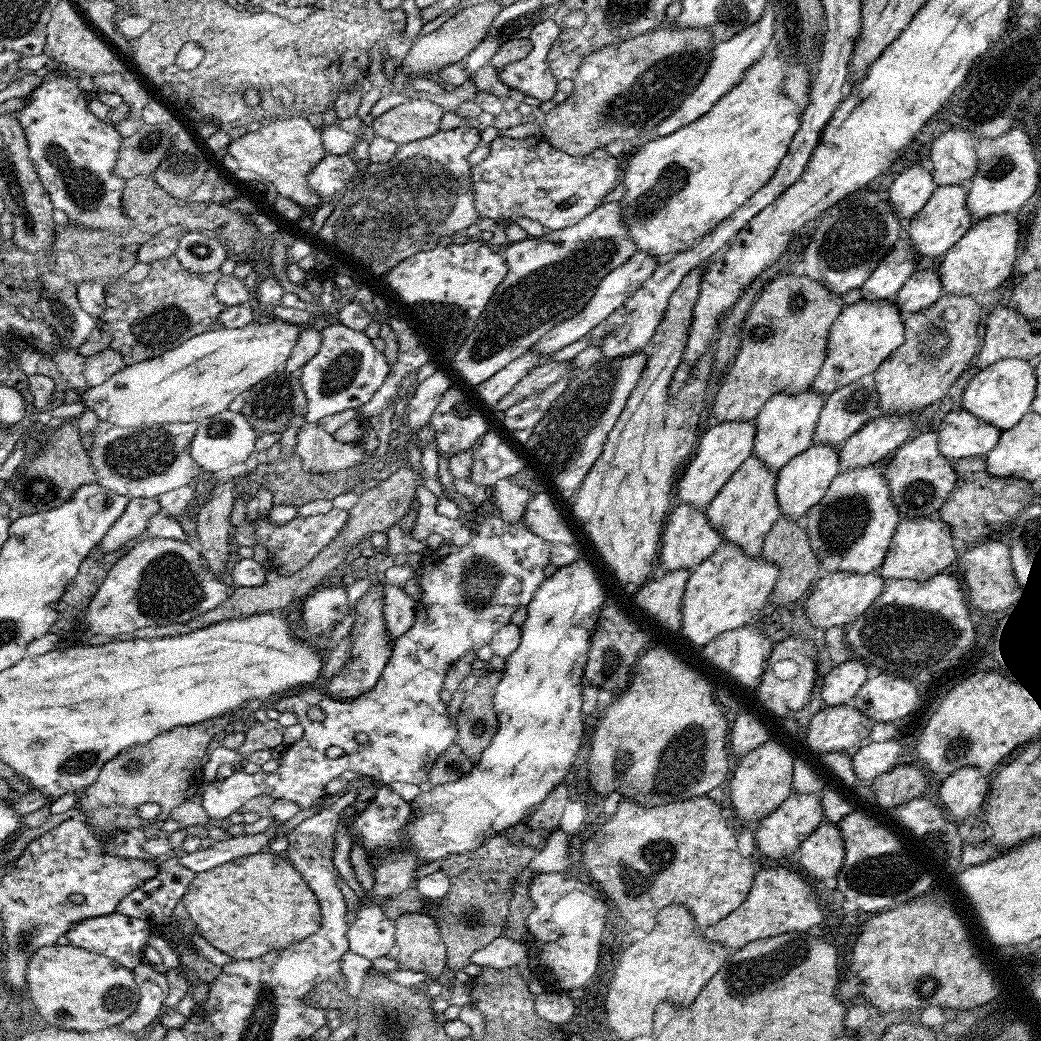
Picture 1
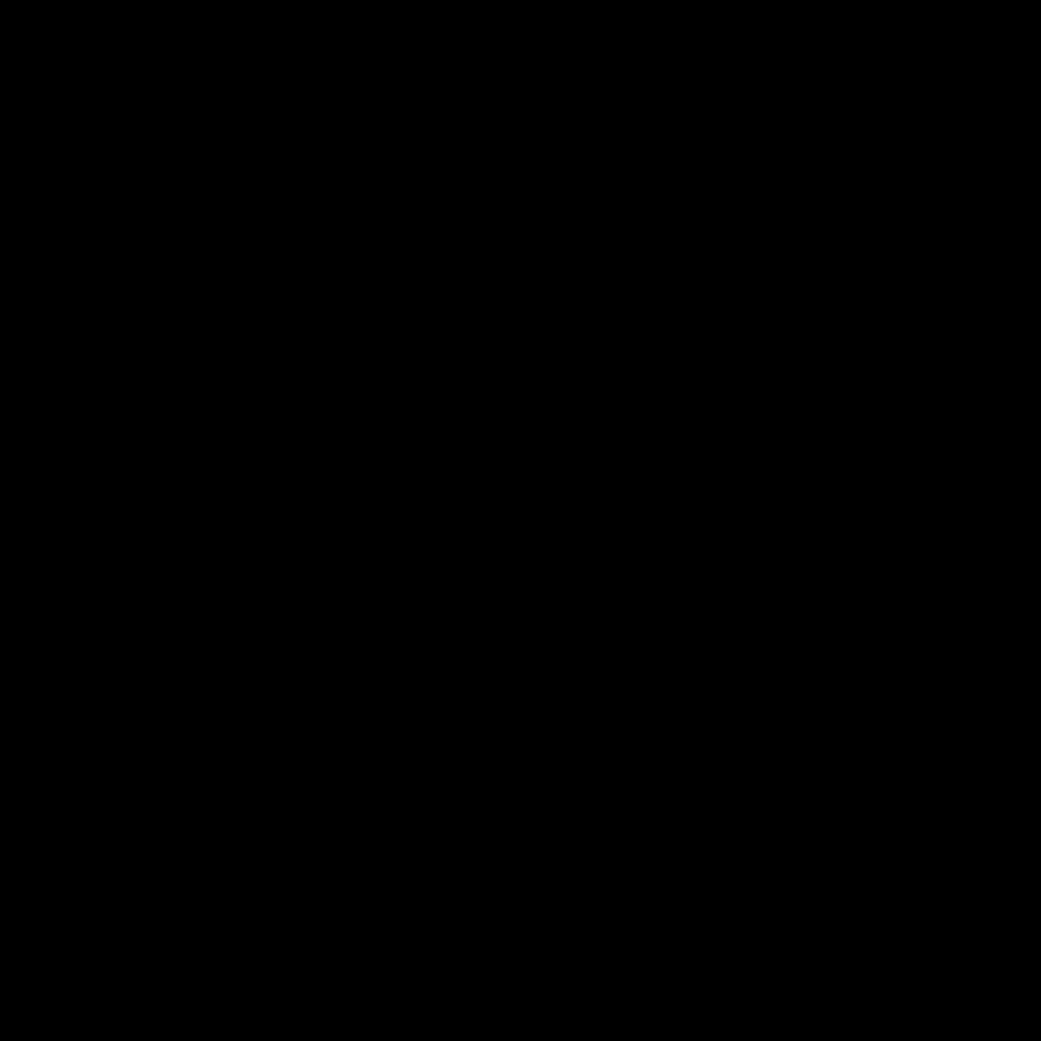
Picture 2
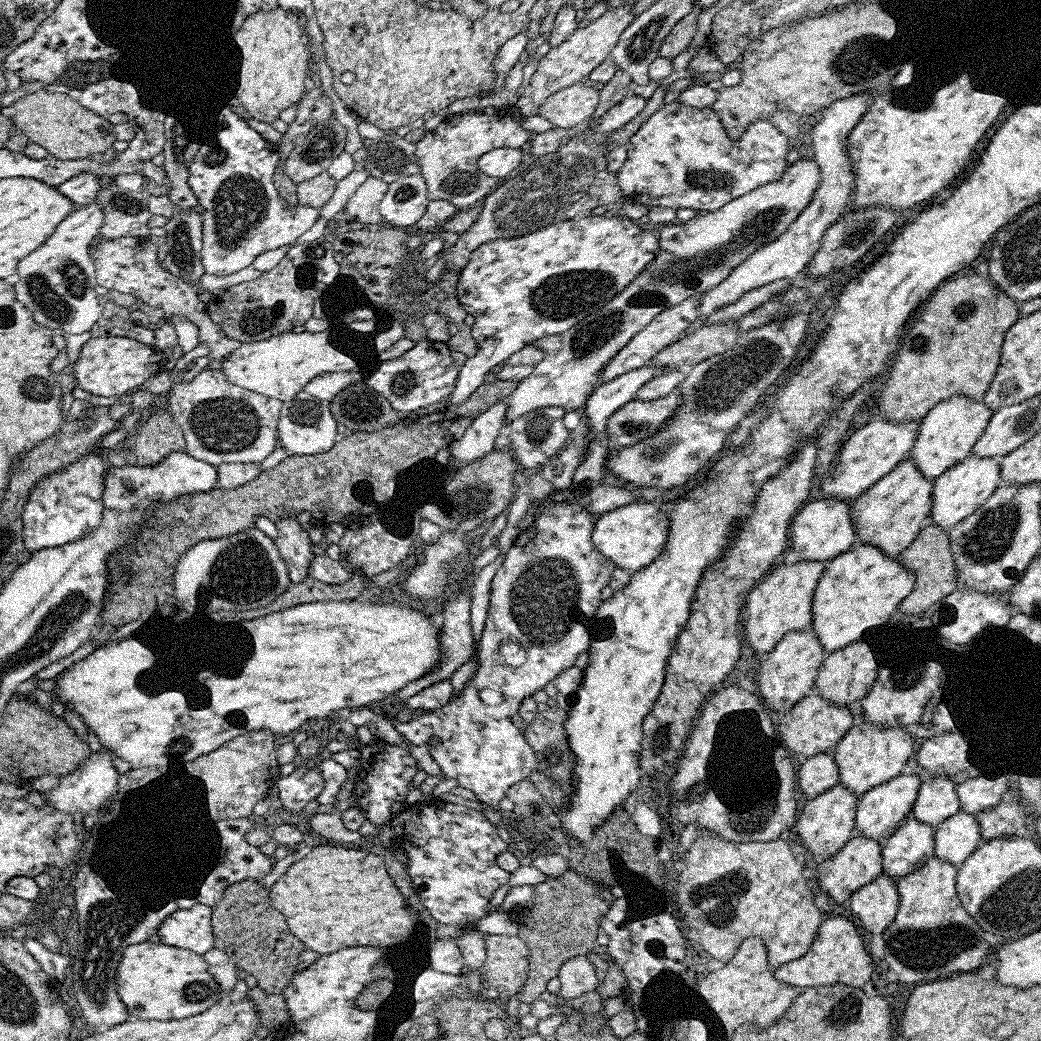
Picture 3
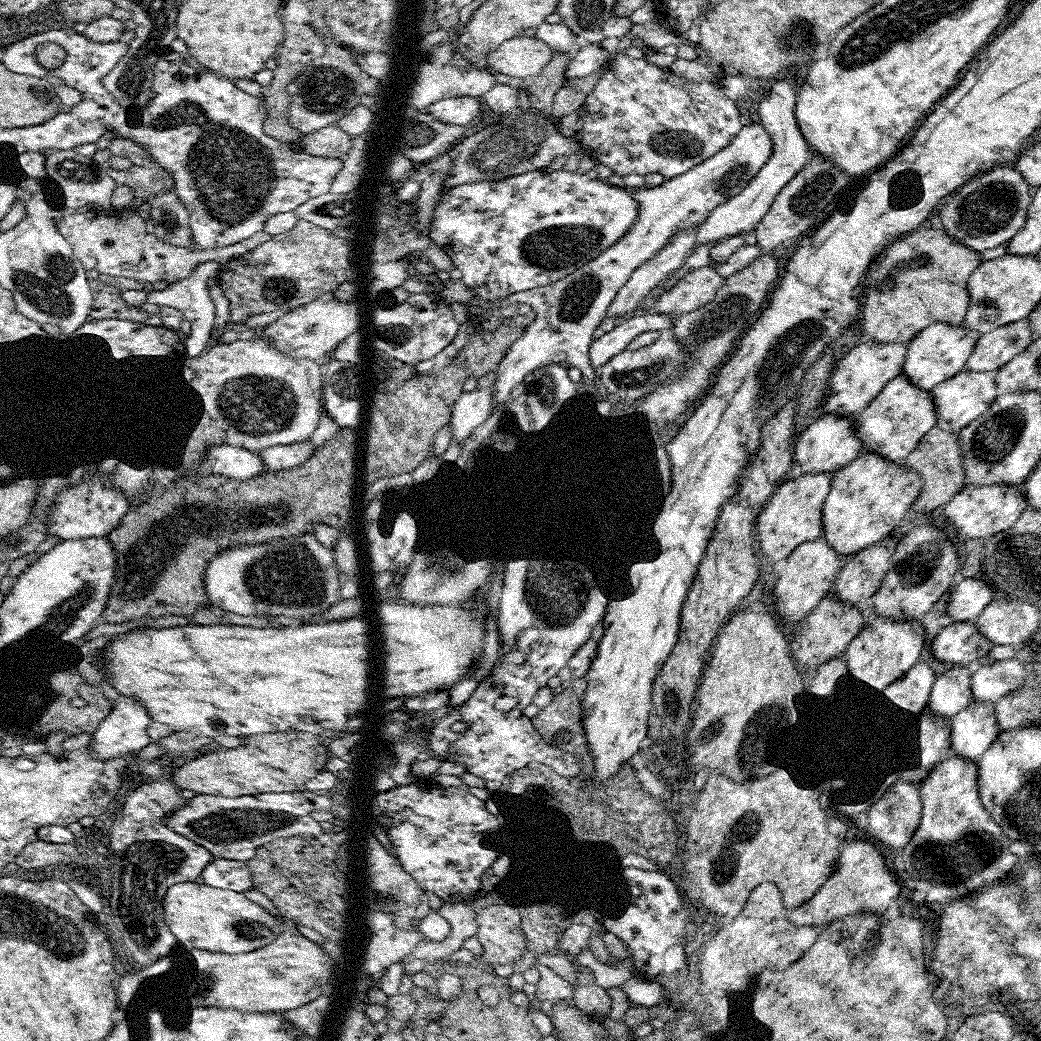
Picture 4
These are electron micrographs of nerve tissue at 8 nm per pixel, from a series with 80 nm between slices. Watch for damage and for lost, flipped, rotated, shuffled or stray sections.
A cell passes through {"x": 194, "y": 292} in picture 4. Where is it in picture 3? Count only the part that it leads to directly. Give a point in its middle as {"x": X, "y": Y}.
{"x": 188, "y": 335}

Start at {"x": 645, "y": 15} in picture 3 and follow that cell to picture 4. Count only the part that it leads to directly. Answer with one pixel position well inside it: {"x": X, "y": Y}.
{"x": 587, "y": 4}

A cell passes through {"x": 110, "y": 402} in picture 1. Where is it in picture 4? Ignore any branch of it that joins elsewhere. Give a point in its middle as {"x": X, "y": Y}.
{"x": 313, "y": 332}

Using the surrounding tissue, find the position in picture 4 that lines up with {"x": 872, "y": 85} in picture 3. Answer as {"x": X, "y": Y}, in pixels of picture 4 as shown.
{"x": 804, "y": 65}

